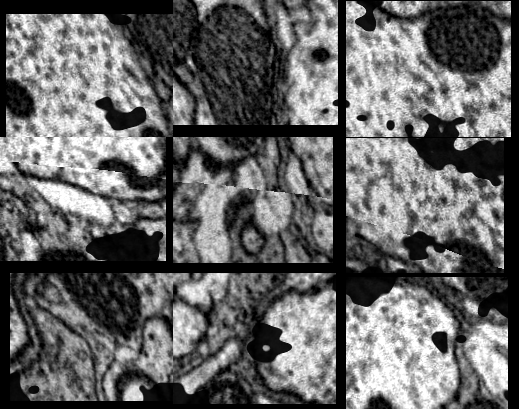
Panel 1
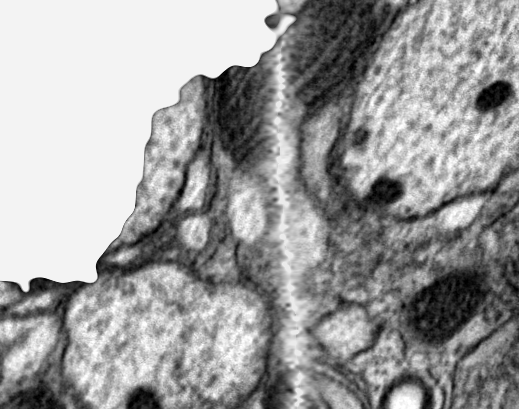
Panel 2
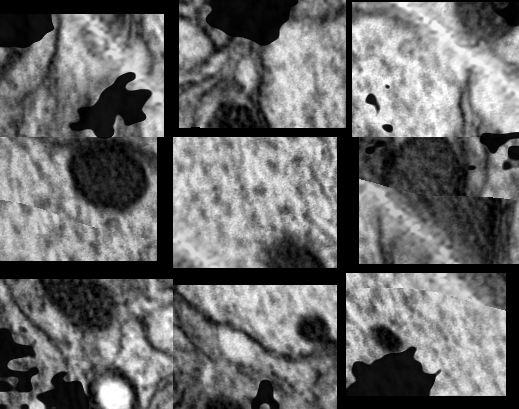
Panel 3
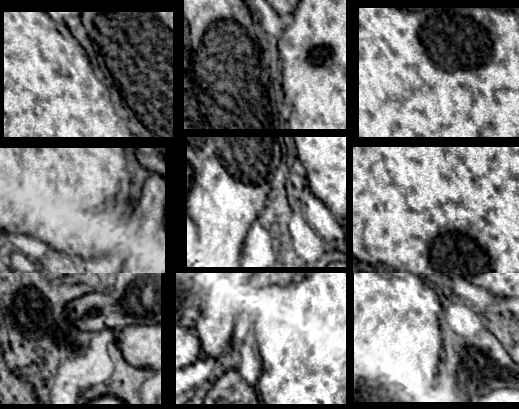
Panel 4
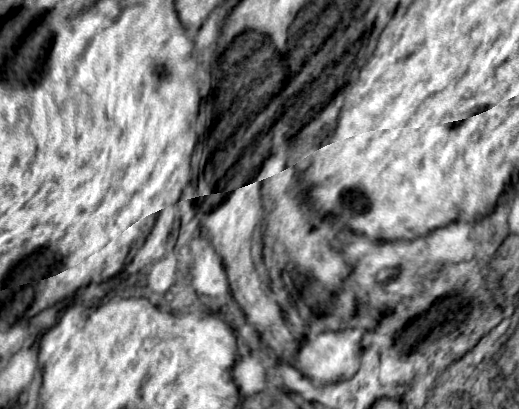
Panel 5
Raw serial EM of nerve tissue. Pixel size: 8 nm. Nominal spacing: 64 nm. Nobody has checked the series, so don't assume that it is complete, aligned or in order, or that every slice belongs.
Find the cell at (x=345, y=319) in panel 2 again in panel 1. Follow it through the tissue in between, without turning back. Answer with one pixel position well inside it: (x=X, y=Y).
(x=177, y=328)

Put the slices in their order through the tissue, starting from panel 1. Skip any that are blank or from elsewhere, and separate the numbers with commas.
1, 2, 3, 5, 4

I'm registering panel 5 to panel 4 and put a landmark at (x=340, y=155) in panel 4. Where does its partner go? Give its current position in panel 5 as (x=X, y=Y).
(x=153, y=183)

